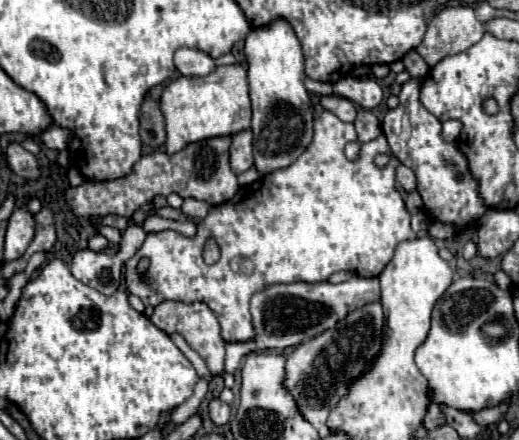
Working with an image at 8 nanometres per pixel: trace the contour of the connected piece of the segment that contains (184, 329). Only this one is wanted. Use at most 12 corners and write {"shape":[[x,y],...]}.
{"shape":[[162,302],[150,318],[180,334],[218,376],[224,346],[214,312],[200,302]]}

